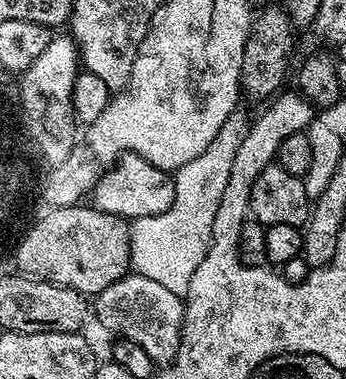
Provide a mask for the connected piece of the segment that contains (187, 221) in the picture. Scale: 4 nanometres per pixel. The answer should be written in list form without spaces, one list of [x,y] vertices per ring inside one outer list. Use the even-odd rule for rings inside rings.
[[[233,111],[207,150],[176,170],[173,176],[175,202],[171,202],[163,214],[136,217],[129,229],[129,262],[132,271],[167,286],[167,290],[177,296],[184,297],[188,292],[191,274],[199,270],[199,262],[203,262],[213,241],[215,210],[219,210],[219,198],[223,198],[227,178],[231,178],[235,150],[239,150],[239,142],[243,142],[247,131],[247,120],[240,114],[240,111]]]

